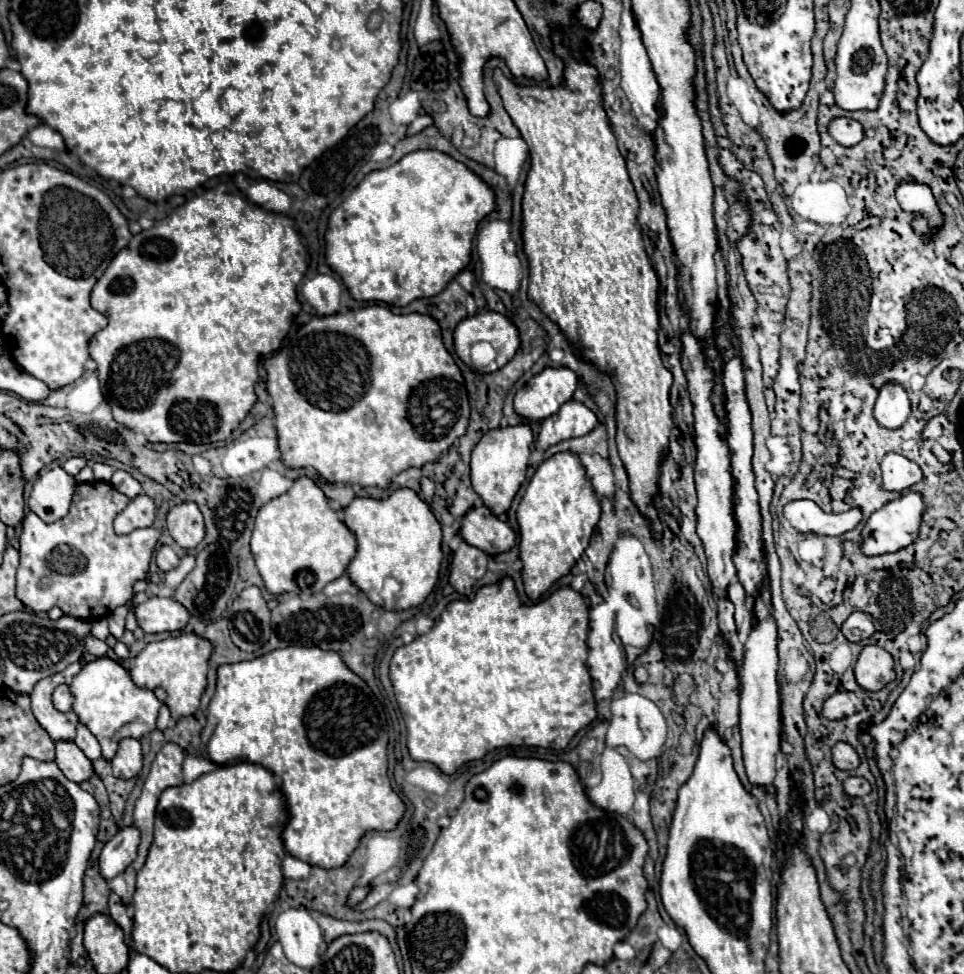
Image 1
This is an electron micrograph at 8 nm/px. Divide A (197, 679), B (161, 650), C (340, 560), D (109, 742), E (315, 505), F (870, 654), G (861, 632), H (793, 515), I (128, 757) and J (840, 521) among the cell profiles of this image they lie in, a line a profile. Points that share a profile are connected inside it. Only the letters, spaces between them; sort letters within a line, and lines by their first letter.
A B
C E
D
F
G
H J
I

